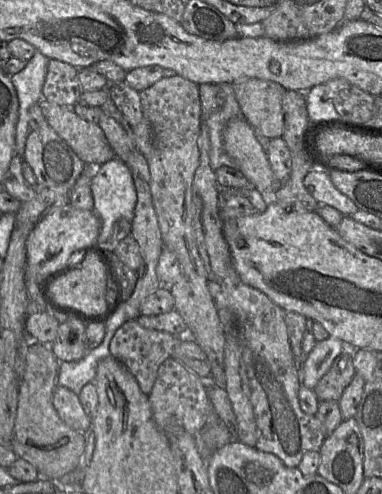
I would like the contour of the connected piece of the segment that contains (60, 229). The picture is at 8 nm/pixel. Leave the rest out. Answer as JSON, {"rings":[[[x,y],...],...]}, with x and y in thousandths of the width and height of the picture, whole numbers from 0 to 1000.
{"rings":[[[183,411],[102,445],[81,468],[68,492],[68,569],[102,569],[123,553],[165,538],[196,512],[264,496],[254,490],[262,466],[264,443],[246,425],[204,423]]]}

